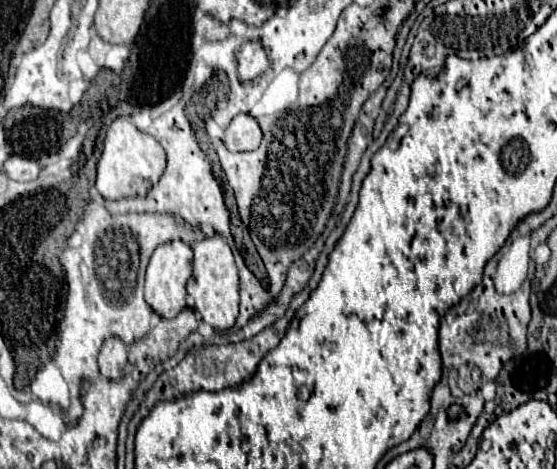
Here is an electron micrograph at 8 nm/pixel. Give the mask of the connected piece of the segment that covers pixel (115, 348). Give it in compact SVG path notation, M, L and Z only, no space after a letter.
M119 338L105 340L99 354L99 372L103 378L119 378L123 374L123 366L127 366L127 348Z

